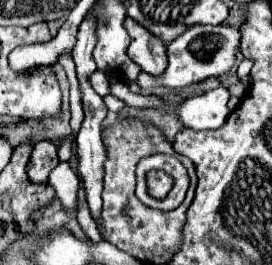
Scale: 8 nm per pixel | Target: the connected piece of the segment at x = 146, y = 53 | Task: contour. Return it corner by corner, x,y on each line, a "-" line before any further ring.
133,18
125,20
125,28
131,36
129,44
129,58
139,64
143,72
149,76
161,76
165,72
167,62
167,46
161,42
155,34
145,30
139,22
133,22

